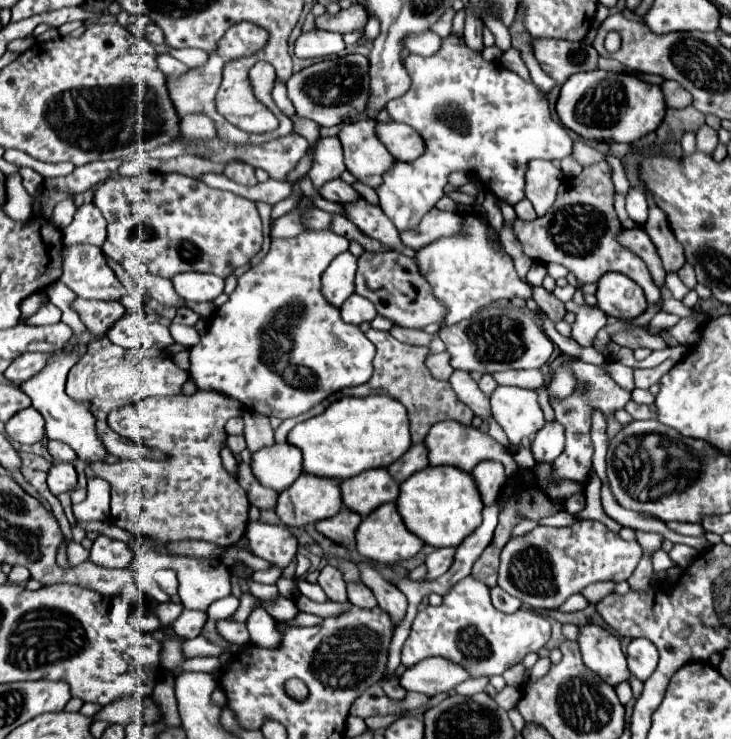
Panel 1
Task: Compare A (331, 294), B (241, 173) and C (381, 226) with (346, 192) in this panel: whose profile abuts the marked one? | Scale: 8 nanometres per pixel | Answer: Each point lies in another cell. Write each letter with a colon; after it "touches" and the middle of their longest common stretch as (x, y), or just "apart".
A: apart
B: apart
C: touches (351, 201)

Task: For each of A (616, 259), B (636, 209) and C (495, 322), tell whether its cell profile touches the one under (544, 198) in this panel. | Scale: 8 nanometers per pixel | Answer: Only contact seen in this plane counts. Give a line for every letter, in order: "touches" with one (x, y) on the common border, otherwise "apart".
A: touches (554, 201)
B: apart
C: apart

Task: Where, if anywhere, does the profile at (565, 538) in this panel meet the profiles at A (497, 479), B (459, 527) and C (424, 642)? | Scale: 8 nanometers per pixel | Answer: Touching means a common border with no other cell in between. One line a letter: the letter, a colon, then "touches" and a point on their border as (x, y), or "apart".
A: apart
B: apart
C: touches (533, 609)

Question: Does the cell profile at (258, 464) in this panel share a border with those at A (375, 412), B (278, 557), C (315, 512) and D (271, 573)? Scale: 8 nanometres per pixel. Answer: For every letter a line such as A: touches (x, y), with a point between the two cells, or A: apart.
A: touches (300, 450)
B: apart
C: touches (292, 483)
D: apart

